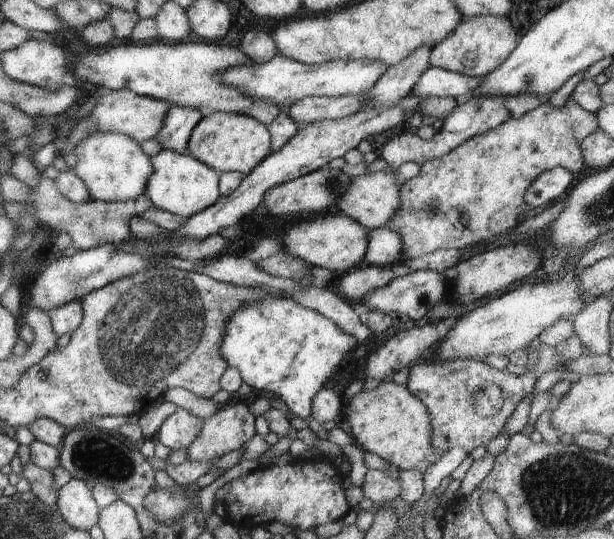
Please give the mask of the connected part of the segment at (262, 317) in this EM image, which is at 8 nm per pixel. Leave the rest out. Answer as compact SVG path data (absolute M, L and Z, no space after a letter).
M268 294L266 299L254 300L239 309L224 326L220 353L227 359L229 366L234 366L252 389L261 389L264 395L277 394L287 404L288 409L299 418L312 416L312 401L315 400L315 378L329 378L337 372L339 364L357 346L358 338L351 333L339 330L339 326L320 312L301 306L295 300Z

